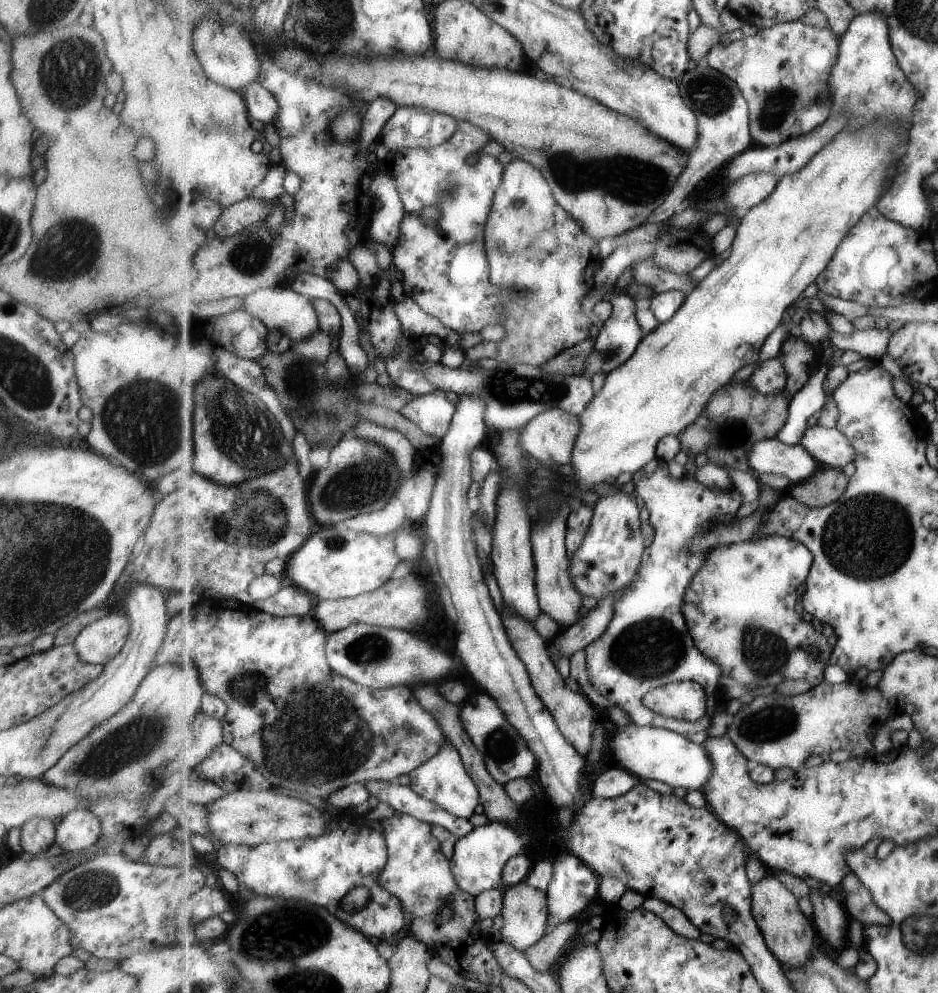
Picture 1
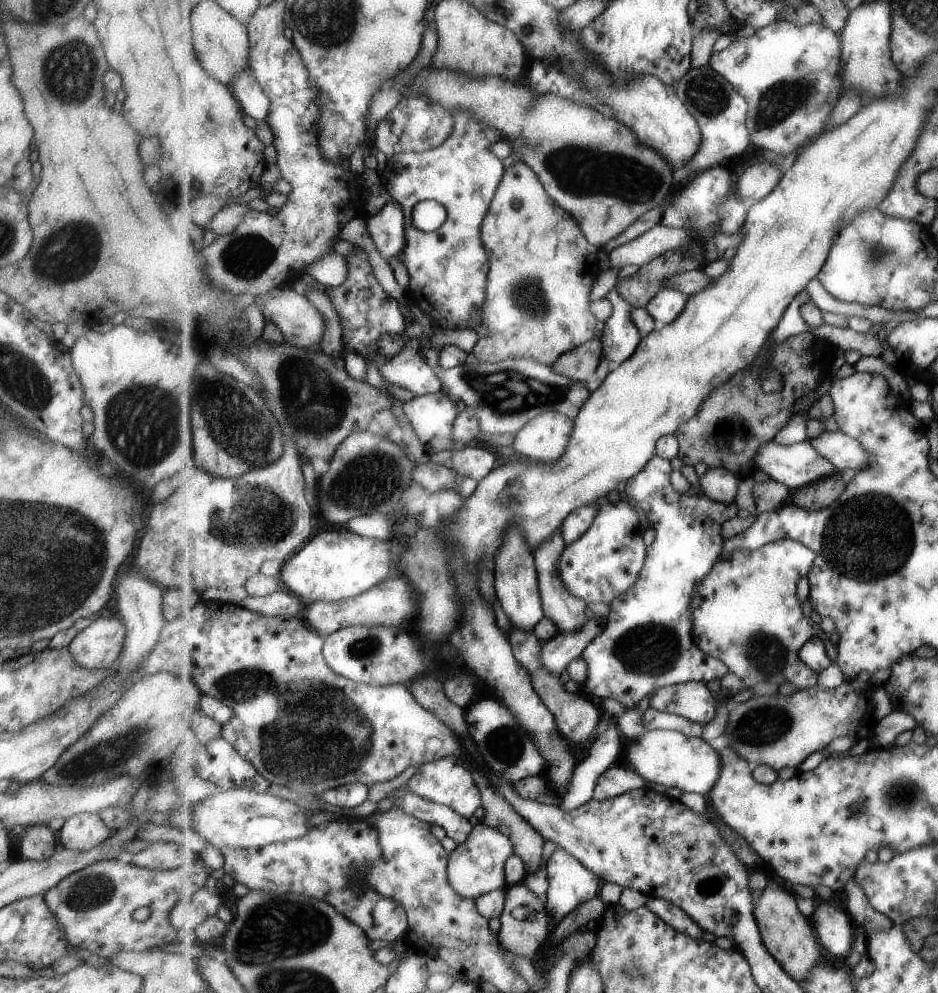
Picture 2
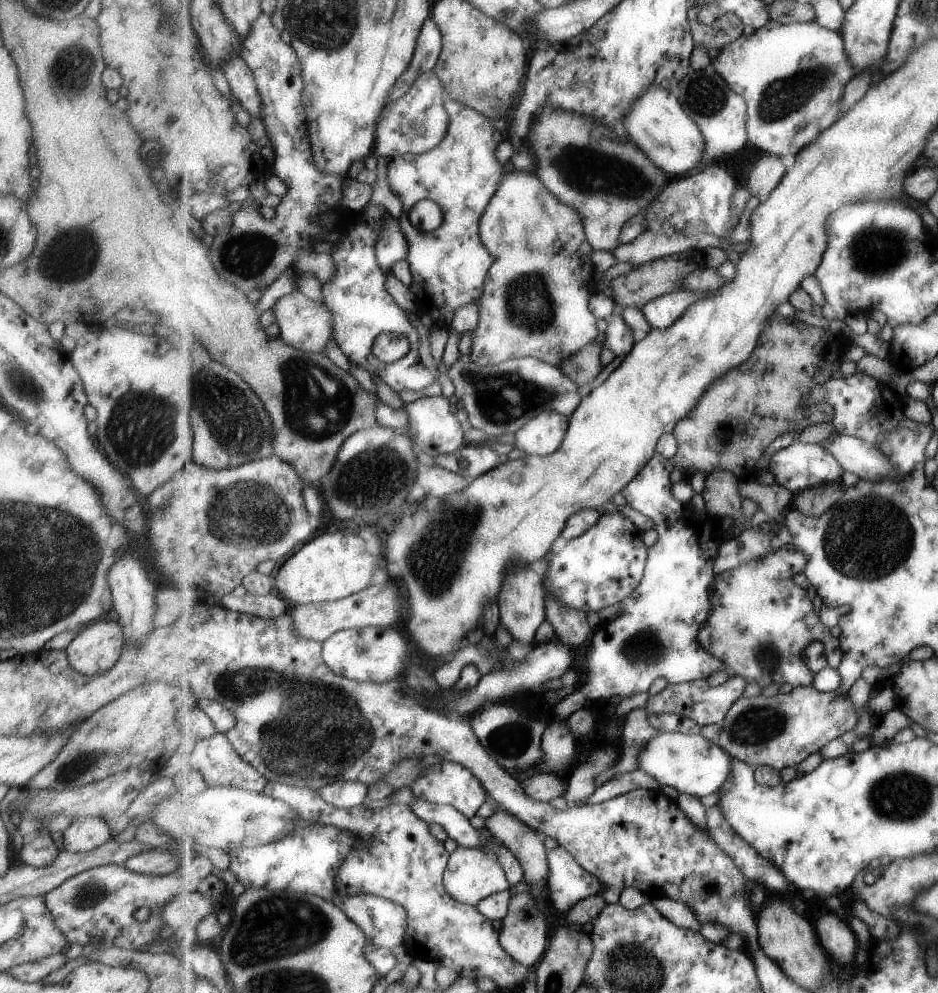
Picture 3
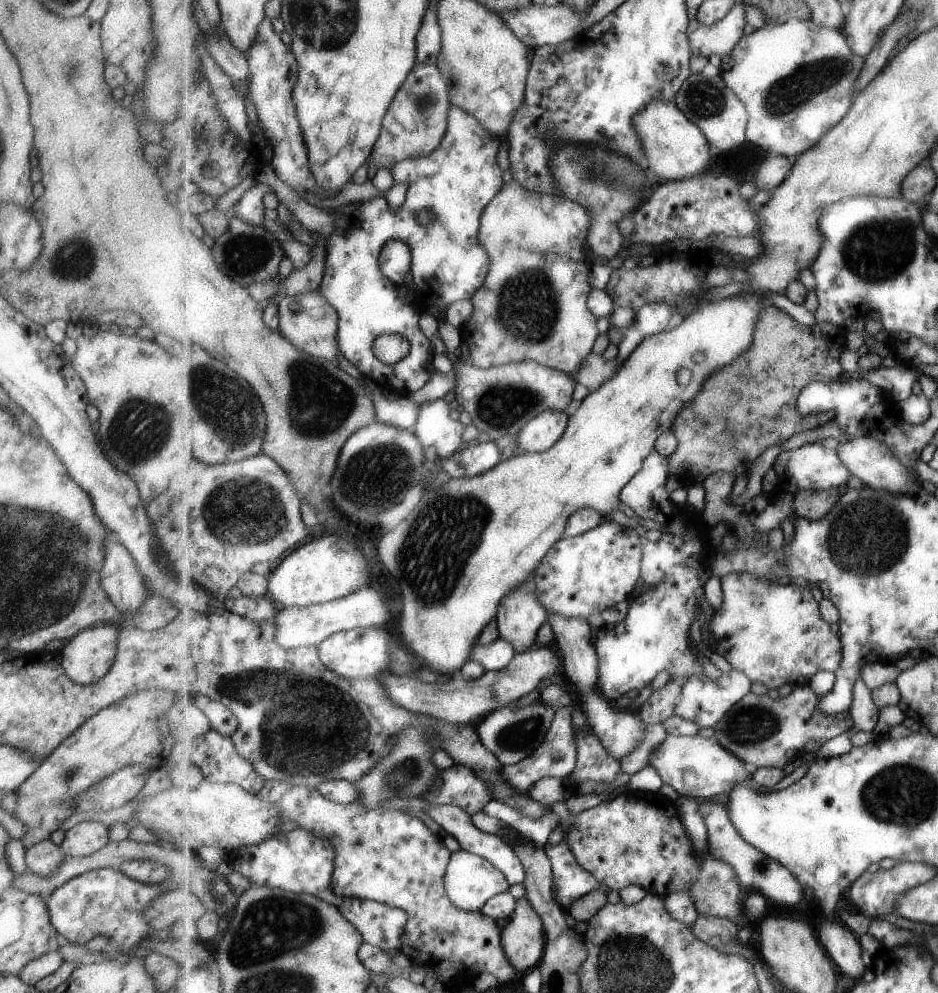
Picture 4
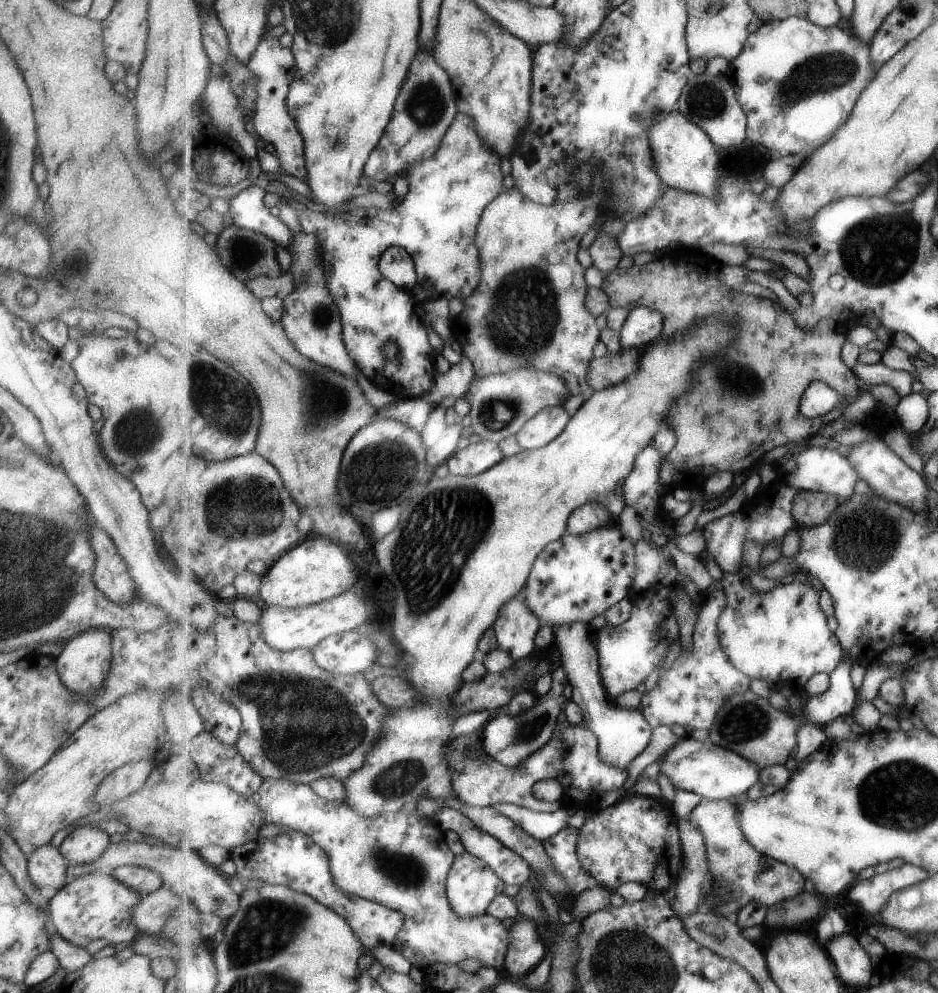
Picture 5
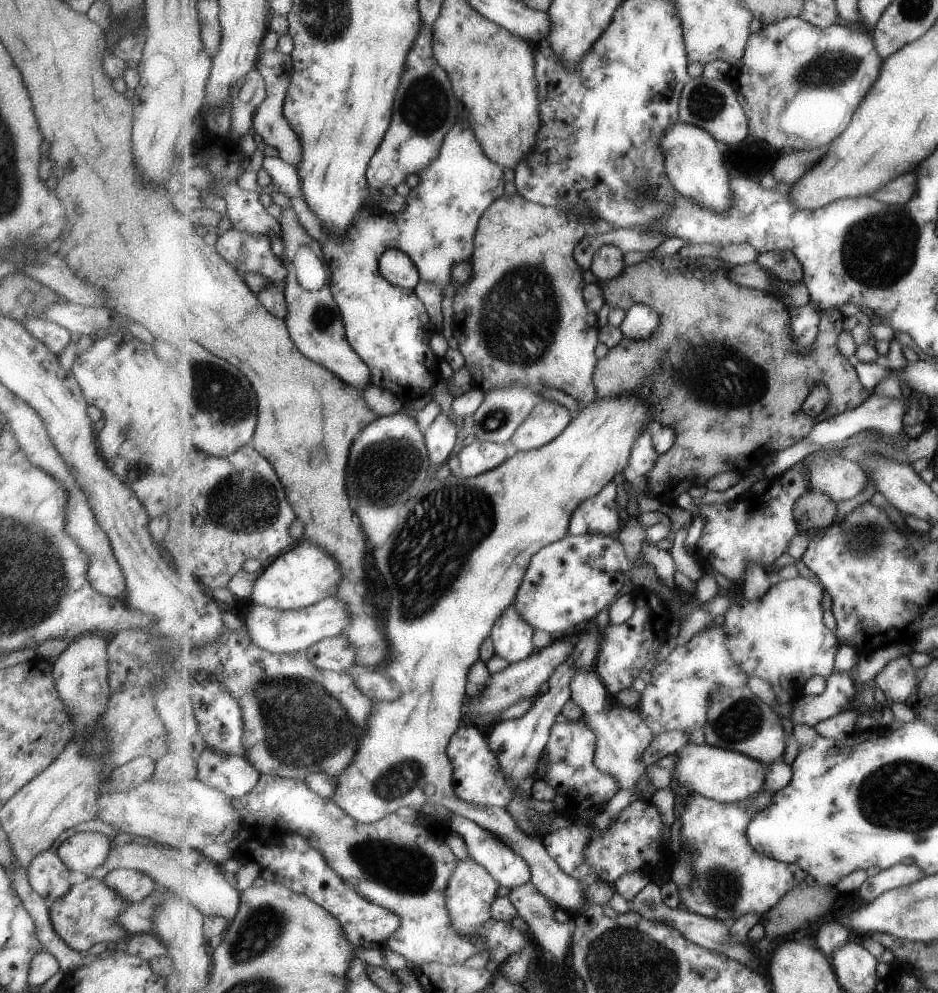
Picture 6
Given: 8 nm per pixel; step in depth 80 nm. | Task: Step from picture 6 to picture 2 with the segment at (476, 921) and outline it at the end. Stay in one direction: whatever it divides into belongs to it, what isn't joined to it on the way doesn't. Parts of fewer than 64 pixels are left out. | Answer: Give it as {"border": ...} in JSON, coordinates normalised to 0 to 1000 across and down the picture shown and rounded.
{"border":[[[512,828],[505,832],[503,840],[491,850],[487,850],[480,860],[478,879],[480,889],[495,905],[509,906],[520,898],[541,894],[539,868],[549,860],[548,848],[532,835]]]}

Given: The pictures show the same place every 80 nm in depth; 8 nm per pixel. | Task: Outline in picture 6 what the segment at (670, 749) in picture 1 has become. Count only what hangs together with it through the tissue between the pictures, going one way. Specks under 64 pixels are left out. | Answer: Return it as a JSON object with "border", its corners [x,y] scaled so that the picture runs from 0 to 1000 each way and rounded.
{"border":[[[735,748],[723,758],[723,763],[724,767],[722,767],[722,771],[716,775],[716,778],[723,782],[723,789],[726,792],[730,792],[732,797],[747,800],[756,805],[775,809],[788,808],[797,805],[799,801],[805,798],[809,799],[818,794],[817,788],[820,771],[809,765],[805,765],[803,762],[790,759],[790,757],[764,753],[754,749],[743,750]]]}

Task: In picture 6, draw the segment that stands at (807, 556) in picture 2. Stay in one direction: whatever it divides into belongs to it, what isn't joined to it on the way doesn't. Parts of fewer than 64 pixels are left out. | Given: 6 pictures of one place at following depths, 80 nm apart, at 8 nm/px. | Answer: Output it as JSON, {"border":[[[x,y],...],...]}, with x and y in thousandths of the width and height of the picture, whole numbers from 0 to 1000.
{"border":[[[854,580],[844,584],[834,585],[807,606],[799,606],[792,601],[792,587],[781,587],[781,593],[776,597],[779,602],[779,612],[768,623],[767,628],[777,636],[776,651],[781,657],[781,663],[799,681],[807,681],[829,696],[833,692],[848,692],[851,697],[868,681],[885,682],[889,678],[891,661],[896,654],[896,642],[891,636],[884,634],[877,626],[877,598],[880,592],[876,587],[862,585]]]}

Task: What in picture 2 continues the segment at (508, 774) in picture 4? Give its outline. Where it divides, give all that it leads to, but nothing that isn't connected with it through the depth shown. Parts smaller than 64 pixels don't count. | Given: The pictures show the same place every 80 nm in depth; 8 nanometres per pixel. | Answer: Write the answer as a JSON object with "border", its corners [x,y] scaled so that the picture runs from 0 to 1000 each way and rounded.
{"border":[[[698,458],[688,471],[671,482],[666,489],[670,504],[680,513],[688,516],[691,525],[699,536],[698,544],[691,551],[691,562],[682,582],[674,592],[658,601],[651,607],[651,616],[647,622],[644,635],[625,651],[622,661],[627,669],[628,683],[617,698],[636,706],[640,703],[654,703],[664,709],[666,714],[677,713],[688,700],[694,699],[703,692],[731,688],[732,686],[758,687],[770,684],[777,672],[764,662],[756,661],[747,655],[739,638],[740,624],[738,602],[742,592],[759,575],[764,563],[770,560],[772,551],[771,528],[786,520],[784,505],[770,507],[753,497],[747,491],[739,489],[735,504],[717,489],[715,463]]]}

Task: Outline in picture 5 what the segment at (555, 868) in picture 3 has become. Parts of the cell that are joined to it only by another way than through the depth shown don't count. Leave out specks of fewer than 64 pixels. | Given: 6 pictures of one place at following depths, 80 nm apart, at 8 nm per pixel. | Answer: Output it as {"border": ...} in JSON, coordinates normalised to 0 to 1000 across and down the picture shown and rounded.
{"border":[[[602,833],[601,836],[580,848],[593,877],[604,885],[608,900],[613,904],[626,895],[634,894],[640,890],[617,866],[617,839],[616,834]]]}

